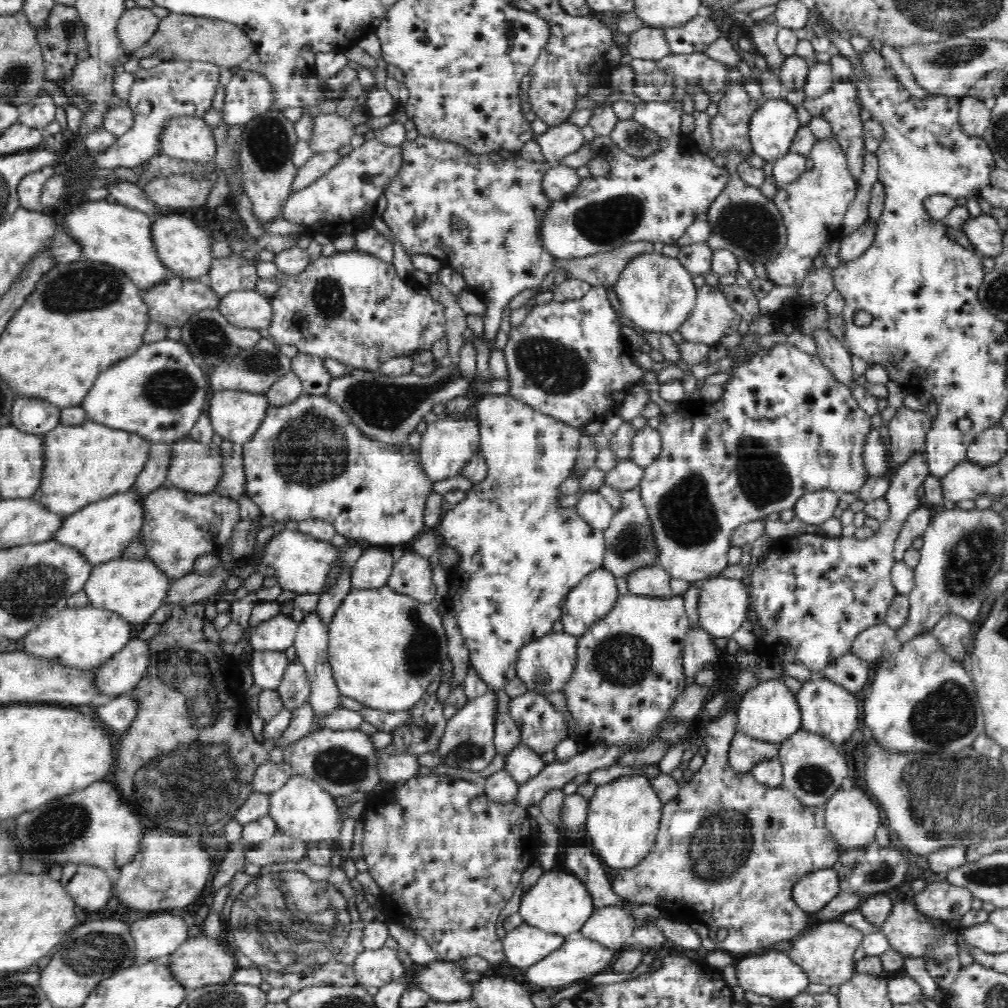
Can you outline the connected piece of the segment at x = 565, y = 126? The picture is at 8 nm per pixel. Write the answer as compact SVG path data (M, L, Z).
M566 119L560 124L549 126L544 133L536 135L535 140L545 160L555 166L563 156L582 147L584 136L576 123Z

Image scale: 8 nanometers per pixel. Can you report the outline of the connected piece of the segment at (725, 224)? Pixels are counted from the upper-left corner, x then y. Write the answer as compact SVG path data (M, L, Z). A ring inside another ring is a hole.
M732 149L726 156L726 169L730 171L730 180L726 188L714 199L706 212L706 219L711 223L712 236L707 244L712 250L726 250L738 259L751 263L761 263L766 266L774 260L787 244L788 231L786 223L774 201L767 198L760 187L748 186L736 174L736 167L745 160L738 151Z

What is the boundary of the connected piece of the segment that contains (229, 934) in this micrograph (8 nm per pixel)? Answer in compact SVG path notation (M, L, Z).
M304 857L299 861L288 861L284 863L272 863L266 868L261 866L258 873L253 877L240 869L229 882L230 893L225 901L221 918L227 927L222 940L227 945L228 951L237 958L237 966L240 968L257 967L261 972L261 977L266 988L290 988L292 991L300 991L310 986L332 985L332 986L353 986L358 985L356 973L354 972L354 962L356 957L364 950L361 943L363 930L367 921L360 918L356 910L355 896L358 892L350 885L350 879L341 866L331 865L320 866L314 864L310 859Z

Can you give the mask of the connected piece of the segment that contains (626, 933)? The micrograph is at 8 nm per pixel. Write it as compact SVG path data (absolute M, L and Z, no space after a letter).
M606 905L595 909L582 925L581 933L608 947L625 946L637 927L637 920L618 905Z

